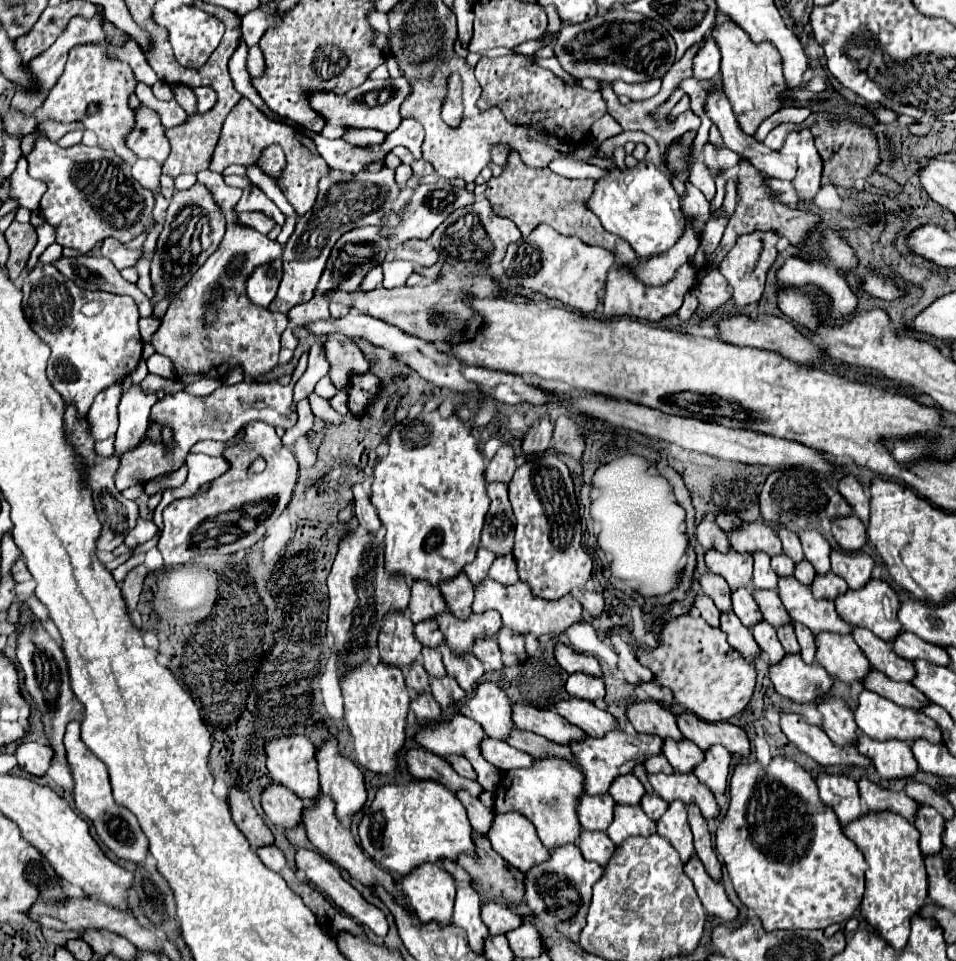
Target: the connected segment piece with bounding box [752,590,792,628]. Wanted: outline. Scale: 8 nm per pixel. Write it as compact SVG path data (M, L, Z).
M752 590L752 594L754 594L754 600L760 606L760 612L768 624L772 624L774 628L792 624L786 608L782 608L780 596L776 590L758 590L758 592Z

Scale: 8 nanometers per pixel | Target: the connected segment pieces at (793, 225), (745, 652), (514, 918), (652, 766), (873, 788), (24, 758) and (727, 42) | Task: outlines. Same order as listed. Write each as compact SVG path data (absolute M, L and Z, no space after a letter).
M746 160L740 162L740 174L738 174L738 206L736 206L736 212L734 216L728 220L728 226L726 226L726 232L722 236L722 242L720 246L714 250L714 254L708 258L708 266L706 266L706 272L718 268L718 264L724 260L724 256L732 250L732 246L736 244L736 236L742 236L742 234L750 234L754 230L776 230L780 232L782 236L786 236L792 244L798 244L802 242L802 238L806 236L806 232L810 232L816 224L818 224L818 216L812 214L812 212L804 212L800 208L788 208L786 204L780 204L780 202L774 202L770 200L770 190L764 186L764 176L762 172L756 172Z
M734 612L728 614L720 614L720 628L728 634L728 642L730 646L740 652L746 660L756 660L760 656L760 648L752 638L750 628L744 628L744 624L738 620L738 616L734 616Z
M494 902L482 904L482 922L486 924L486 928L490 930L492 936L506 934L506 932L522 926L522 918L516 912L512 912L506 906L494 904Z
M658 754L658 756L652 756L650 760L646 760L646 770L648 770L648 774L672 774L674 770L670 768L670 764L668 764L668 760L662 756L662 754Z
M862 778L858 782L862 790L862 800L866 804L866 810L870 812L896 812L904 816L908 822L914 822L914 816L918 812L918 804L906 796L906 792L890 792L882 790L878 784Z
M22 742L18 744L16 752L14 752L18 766L34 776L42 776L46 774L46 770L50 768L50 760L52 760L52 750L46 744L38 744L38 742Z
M720 10L716 12L716 20L712 26L712 40L718 44L722 54L720 74L722 74L722 90L726 92L734 114L746 134L754 134L758 124L780 108L780 98L790 96L784 92L784 76L782 76L782 58L774 44L762 42L754 44L730 16L724 16Z

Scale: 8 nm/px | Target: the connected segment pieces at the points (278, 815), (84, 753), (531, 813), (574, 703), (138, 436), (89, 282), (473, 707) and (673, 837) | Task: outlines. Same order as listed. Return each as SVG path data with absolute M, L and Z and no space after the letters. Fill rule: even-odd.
M272 782L262 794L262 808L264 808L266 816L278 828L288 830L288 828L302 824L302 816L304 816L306 806L298 796L294 796L294 792Z
M70 722L64 734L64 746L66 746L66 756L68 756L68 766L72 768L74 774L74 802L76 802L76 810L88 818L94 828L98 838L122 860L134 862L134 864L144 864L146 856L148 856L148 840L144 836L144 832L140 830L138 822L134 816L130 816L130 812L126 808L116 806L114 798L112 798L112 788L110 788L110 778L106 772L106 764L102 764L80 740L80 724Z
M542 758L536 760L532 768L508 770L502 774L500 784L494 794L494 812L522 812L536 828L538 838L548 850L576 844L582 834L582 826L578 824L578 800L584 792L582 788L584 776L582 770L566 760L558 758Z
M570 698L564 702L556 702L556 710L570 724L582 728L588 736L594 736L594 738L602 738L606 732L612 732L618 728L616 718L608 710L602 710L596 704L586 700Z
M142 360L138 368L132 372L134 386L122 396L118 406L118 432L114 440L114 454L122 456L122 452L130 452L130 448L138 446L148 430L148 416L152 404L158 400L154 394L144 394L140 388L142 378L148 374L146 362Z
M78 256L78 258L62 258L54 264L66 278L74 280L80 288L90 290L104 290L112 294L126 294L132 296L140 316L150 316L152 306L148 296L132 282L126 282L120 272L110 264L110 260L102 256Z
M492 682L478 684L474 694L460 704L460 712L476 720L490 738L506 740L514 730L512 702L506 692Z
M680 800L670 802L668 812L656 824L658 824L658 834L662 838L670 840L670 844L680 854L682 864L686 864L694 854L692 832L690 832L688 820L686 820L686 806Z

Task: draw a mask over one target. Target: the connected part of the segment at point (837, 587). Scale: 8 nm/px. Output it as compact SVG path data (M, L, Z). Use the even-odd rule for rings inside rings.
M828 572L824 576L816 576L810 590L814 592L814 598L834 600L834 598L842 596L842 592L848 590L848 584L840 576L836 576L834 572Z

